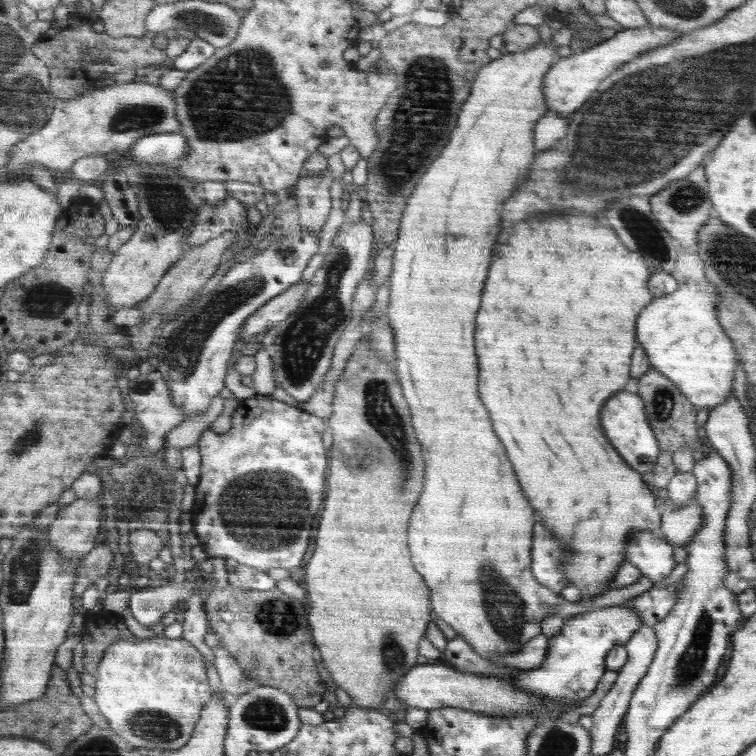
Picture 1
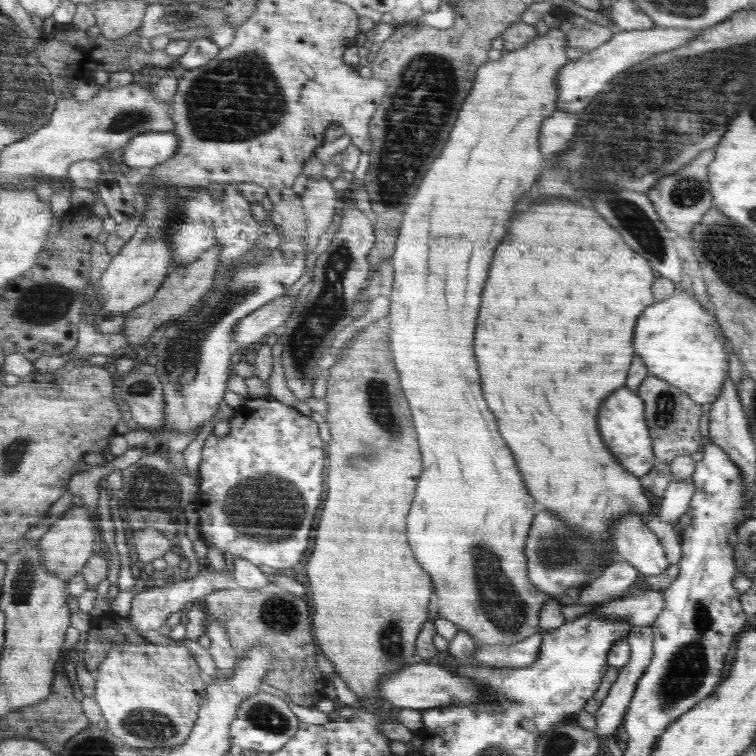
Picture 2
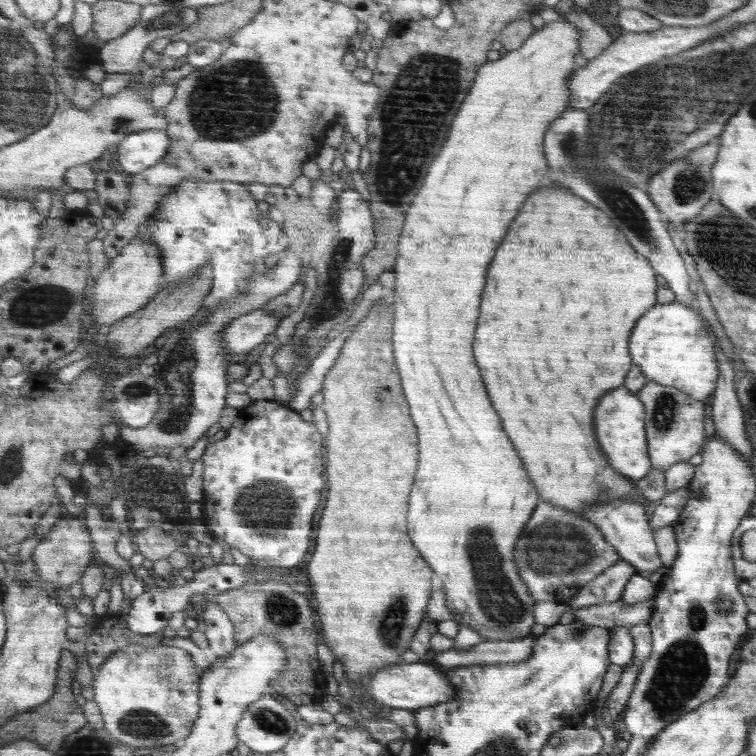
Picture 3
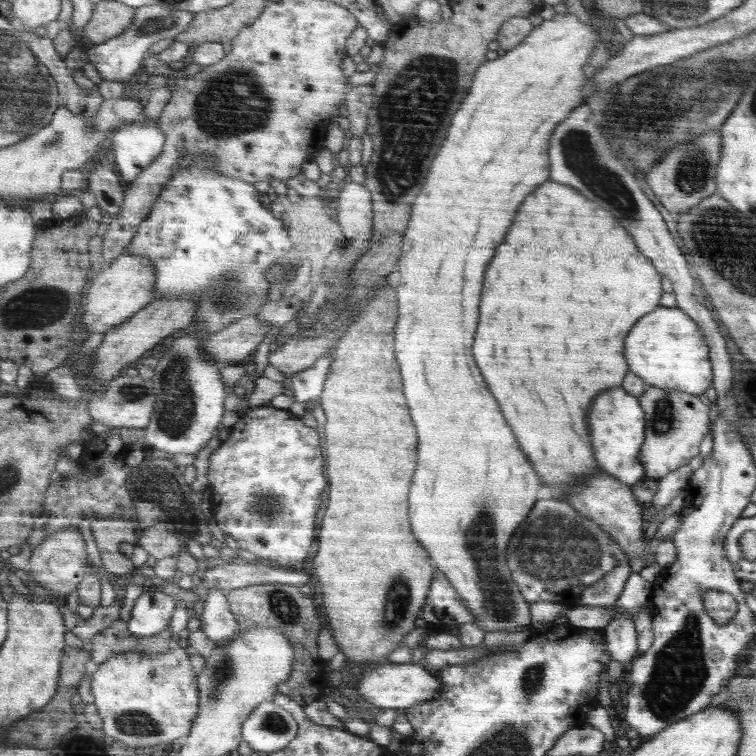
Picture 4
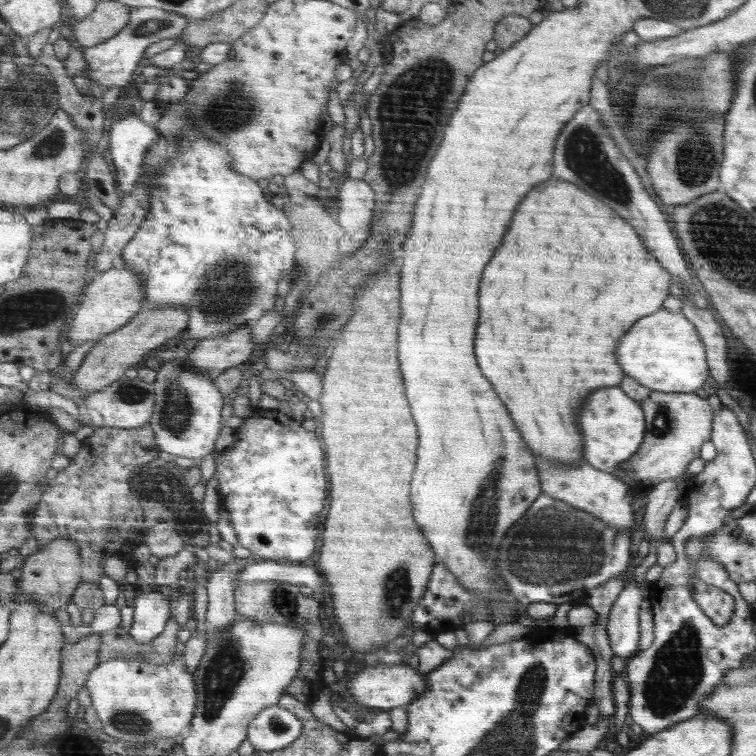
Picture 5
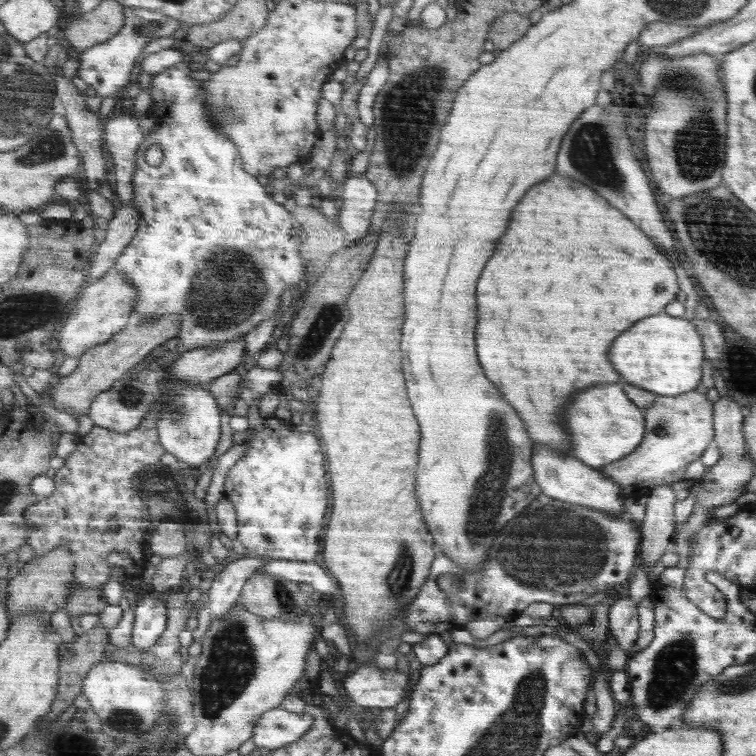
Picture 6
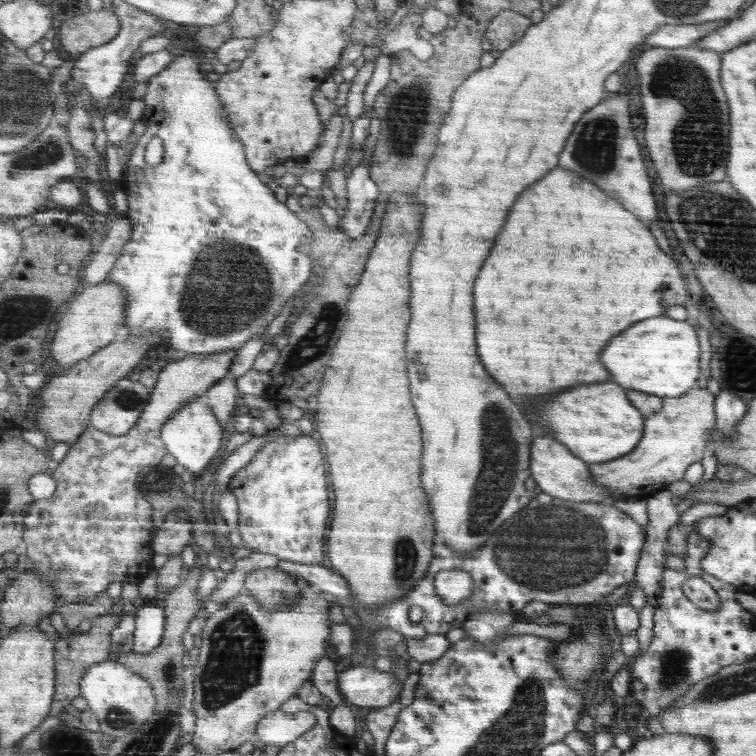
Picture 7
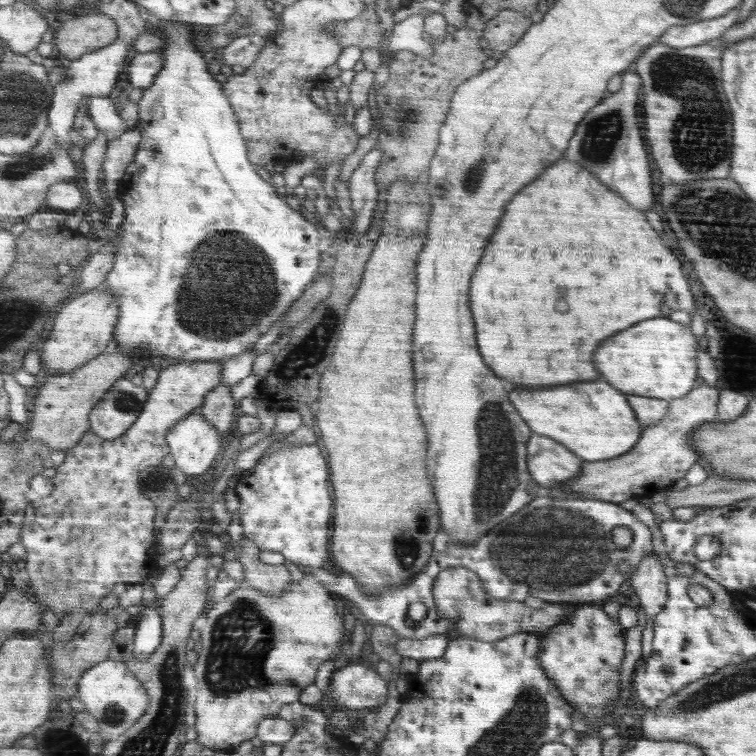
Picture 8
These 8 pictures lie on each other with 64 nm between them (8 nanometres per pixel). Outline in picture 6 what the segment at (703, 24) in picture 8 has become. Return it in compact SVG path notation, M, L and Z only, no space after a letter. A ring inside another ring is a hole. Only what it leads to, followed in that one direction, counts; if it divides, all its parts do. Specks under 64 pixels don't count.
M651 22L647 24L639 38L640 44L651 48L660 46L670 46L683 38L688 38L703 27L697 26L680 26L678 24L662 24L662 22Z

